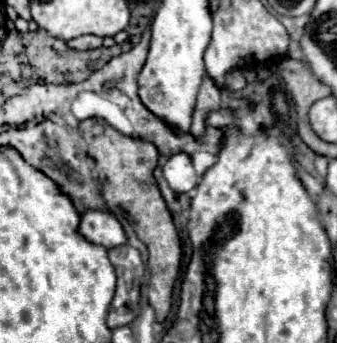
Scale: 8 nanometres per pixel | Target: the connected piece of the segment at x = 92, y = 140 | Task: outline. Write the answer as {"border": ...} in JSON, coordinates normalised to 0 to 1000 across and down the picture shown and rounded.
{"border":[[[303,347],[243,353],[237,382],[243,382],[243,399],[261,411],[261,452],[285,475],[279,499],[291,510],[297,557],[303,557],[303,574],[309,574],[320,609],[332,609],[332,592],[356,598],[380,621],[386,644],[398,650],[398,673],[404,673],[409,697],[439,720],[439,738],[445,738],[445,755],[439,755],[439,778],[445,778],[439,878],[463,907],[463,930],[487,936],[504,907],[504,889],[510,889],[510,843],[516,843],[516,819],[528,808],[540,732],[534,732],[534,697],[528,697],[510,627],[475,569],[463,522],[457,522],[457,493],[469,481],[469,434],[451,417],[386,405],[386,399],[350,388]]]}

